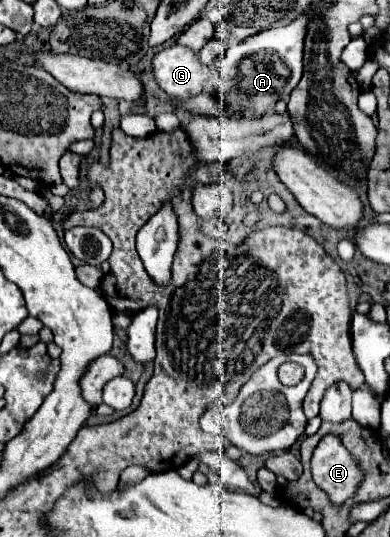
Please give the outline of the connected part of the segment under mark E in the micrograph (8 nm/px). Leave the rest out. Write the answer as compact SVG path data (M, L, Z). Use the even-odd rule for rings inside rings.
M327 434L317 444L311 458L311 474L315 484L327 492L333 506L341 506L355 496L363 478L357 458L349 454L337 434Z

